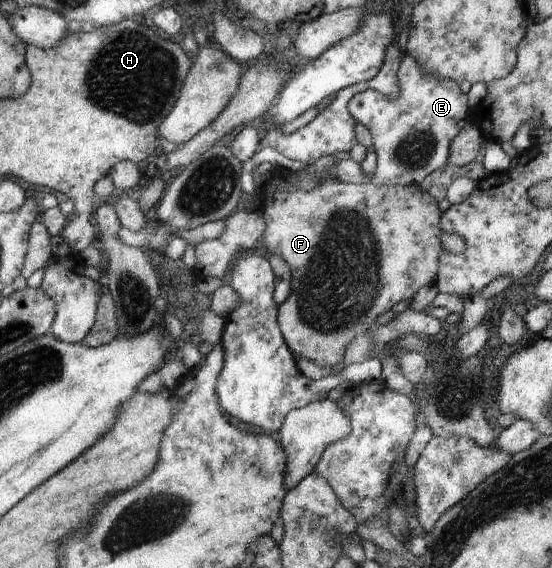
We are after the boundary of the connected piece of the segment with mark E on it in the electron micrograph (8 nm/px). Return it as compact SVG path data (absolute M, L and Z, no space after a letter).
M405 55L397 72L398 96L390 98L368 89L354 95L348 103L349 113L371 132L377 156L375 171L366 174L351 159L332 165L330 175L340 182L370 183L378 186L420 186L423 176L445 166L452 139L469 124L471 108L466 87L451 80L437 80L422 72L411 56Z

